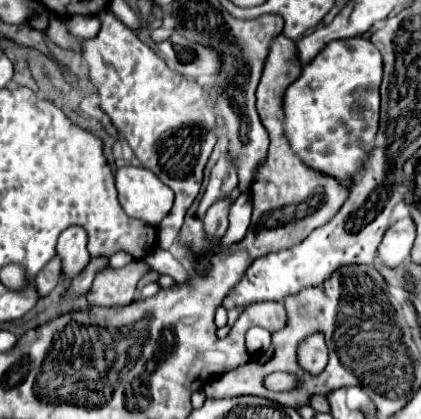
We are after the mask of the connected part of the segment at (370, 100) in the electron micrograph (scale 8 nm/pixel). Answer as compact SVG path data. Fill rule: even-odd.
M351 37L331 41L331 47L323 49L311 63L303 67L303 73L293 81L283 97L285 111L285 137L303 159L307 167L319 173L331 175L341 183L353 183L363 175L363 167L375 145L375 131L379 129L379 85L383 75L383 61L379 49L365 37Z

